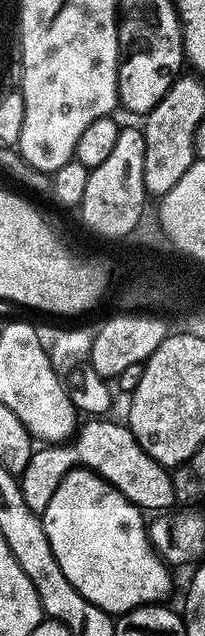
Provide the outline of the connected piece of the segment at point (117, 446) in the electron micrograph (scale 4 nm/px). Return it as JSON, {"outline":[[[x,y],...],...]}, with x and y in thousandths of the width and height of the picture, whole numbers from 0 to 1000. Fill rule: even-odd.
{"outline":[[[429,659],[346,690],[166,709],[117,745],[93,750],[112,783],[151,802],[185,810],[215,807],[288,758],[376,734],[439,737],[502,750],[693,803],[785,802],[839,792],[863,772],[839,744],[678,701],[624,668],[532,659]]]}

